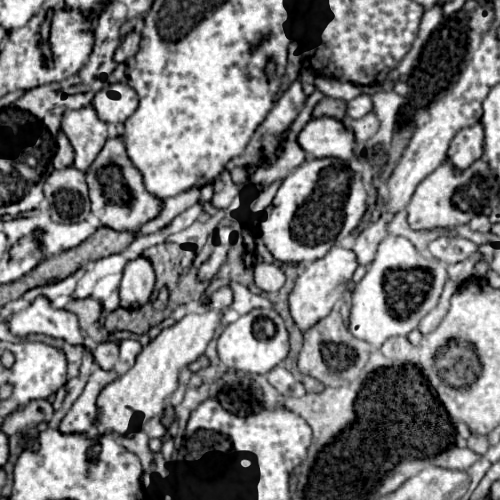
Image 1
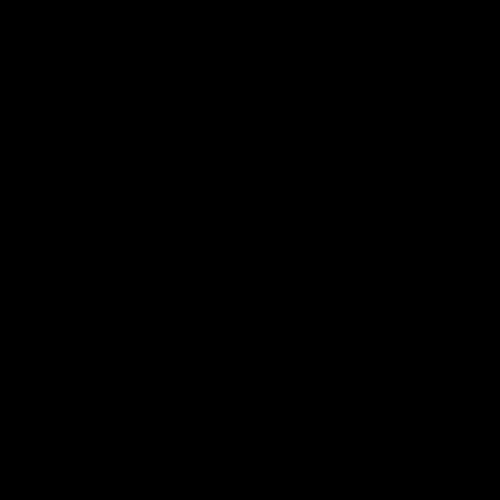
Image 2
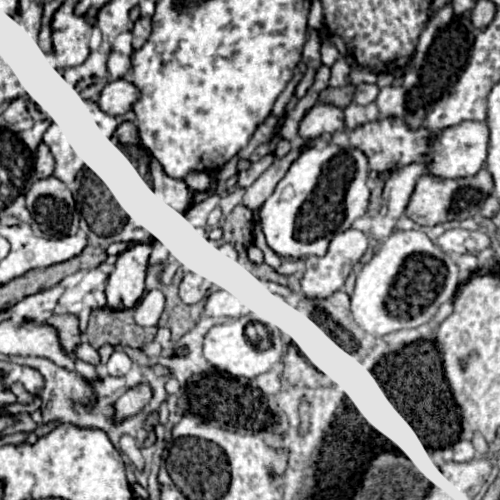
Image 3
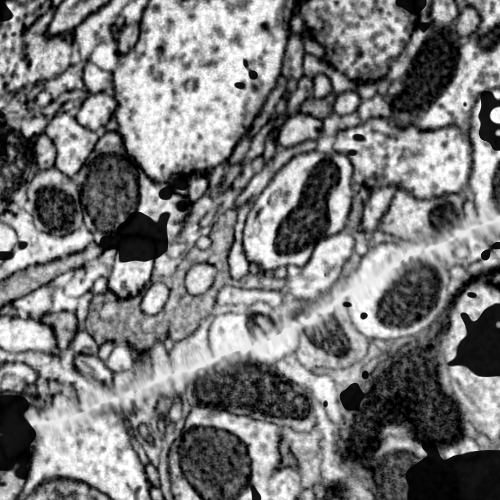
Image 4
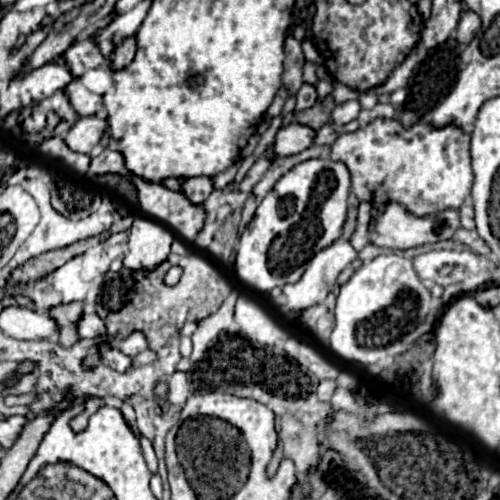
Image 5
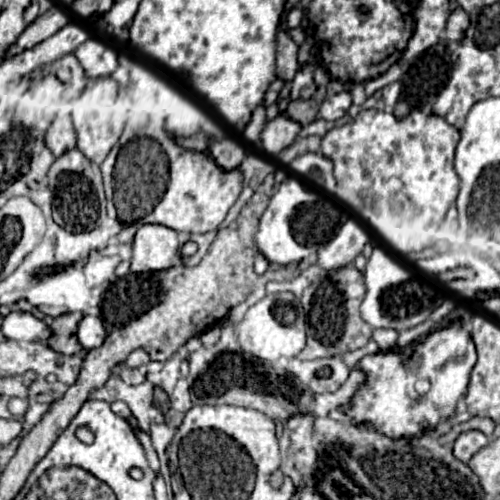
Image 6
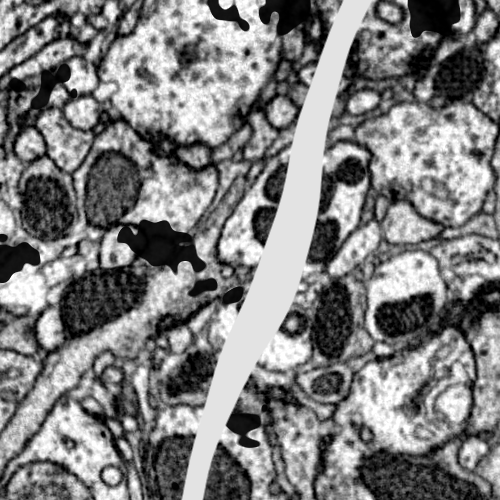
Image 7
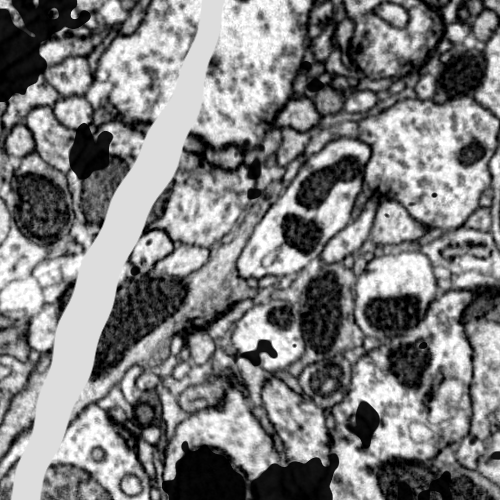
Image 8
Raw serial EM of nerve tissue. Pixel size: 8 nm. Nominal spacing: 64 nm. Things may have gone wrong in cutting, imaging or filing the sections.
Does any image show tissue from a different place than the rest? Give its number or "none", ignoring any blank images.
none

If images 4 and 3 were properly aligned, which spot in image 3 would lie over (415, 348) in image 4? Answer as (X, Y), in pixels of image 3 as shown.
(418, 341)

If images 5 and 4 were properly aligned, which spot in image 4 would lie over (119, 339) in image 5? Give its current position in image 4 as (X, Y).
(104, 356)

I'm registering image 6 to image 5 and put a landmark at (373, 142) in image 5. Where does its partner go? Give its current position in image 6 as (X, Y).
(362, 141)

